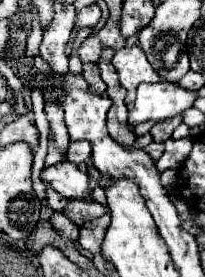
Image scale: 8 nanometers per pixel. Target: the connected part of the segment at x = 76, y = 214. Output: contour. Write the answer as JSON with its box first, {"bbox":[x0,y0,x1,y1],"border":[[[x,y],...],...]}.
{"bbox":[62,201,110,227],"border":[[[70,201],[62,213],[68,215],[68,219],[72,219],[78,227],[82,227],[84,221],[88,221],[88,219],[96,219],[96,217],[102,217],[102,215],[108,213],[108,211],[110,211],[110,209],[108,209],[106,205],[100,205],[100,203]]]}

